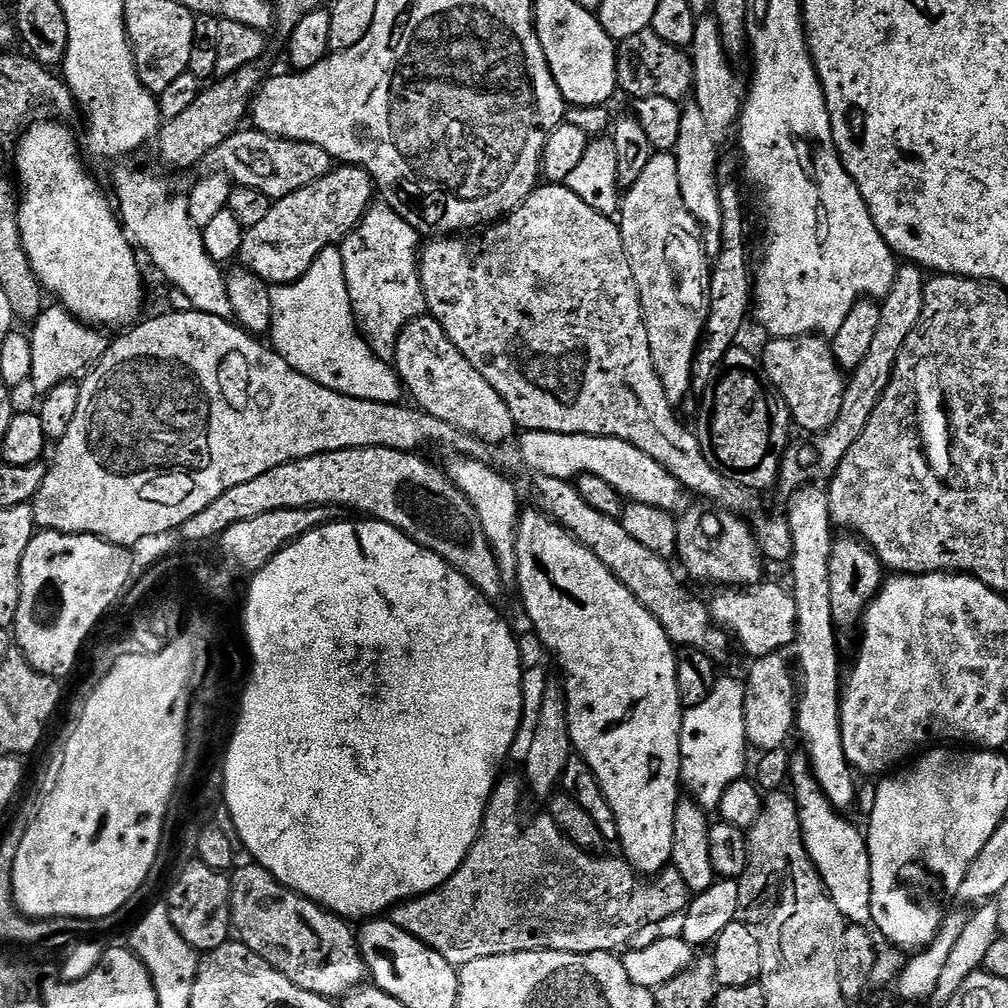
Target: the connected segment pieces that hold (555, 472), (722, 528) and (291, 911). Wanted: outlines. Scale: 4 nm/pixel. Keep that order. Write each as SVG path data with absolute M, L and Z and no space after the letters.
M521 431L518 436L520 440L520 460L536 476L549 476L558 480L575 481L578 476L593 476L602 478L602 482L610 482L614 490L624 497L625 501L645 504L651 508L660 508L664 512L675 513L675 508L683 509L686 489L678 482L678 478L670 475L664 467L650 454L638 450L625 440L619 440L613 436L587 436L586 434L558 434L557 432L529 432Z
M685 511L685 516L679 517L678 556L681 561L684 559L685 570L704 584L720 584L716 586L728 590L748 590L759 585L765 579L766 561L760 551L756 533L747 520L729 511L712 511L714 512Z
M252 866L249 872L244 872L240 876L240 881L237 879L232 886L232 905L233 905L233 919L234 928L242 939L243 947L249 948L254 954L258 954L266 962L270 962L270 966L279 970L282 974L286 974L286 978L290 978L290 982L294 982L294 986L298 986L307 992L313 992L319 996L326 996L329 998L343 998L349 993L356 991L365 983L366 980L366 965L363 956L360 954L360 945L358 943L358 936L355 931L350 929L349 921L336 916L333 912L329 912L320 907L312 900L308 900L301 896L299 892L294 892L292 889L286 887L285 884L278 883L269 872L262 867Z

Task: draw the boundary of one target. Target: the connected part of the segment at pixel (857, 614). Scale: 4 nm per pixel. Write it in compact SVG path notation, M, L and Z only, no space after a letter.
M852 534L833 539L830 556L830 610L841 637L861 627L869 604L881 595L886 584L886 569L871 546Z

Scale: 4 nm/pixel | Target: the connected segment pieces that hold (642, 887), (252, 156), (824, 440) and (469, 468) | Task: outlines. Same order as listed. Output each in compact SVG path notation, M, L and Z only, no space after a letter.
M501 783L499 787L497 787L496 791L492 793L492 802L488 806L488 815L484 818L484 827L480 833L480 838L476 842L475 848L472 849L468 854L468 859L464 861L464 864L459 868L456 872L456 875L450 877L448 879L447 884L442 885L441 888L437 888L434 892L429 892L423 896L414 898L410 900L408 903L405 903L403 906L397 907L395 911L391 913L390 919L393 920L394 923L399 928L404 928L407 930L410 935L414 938L418 938L421 942L423 942L426 946L430 946L434 950L438 950L438 954L442 954L442 958L446 958L446 962L450 962L453 964L455 968L458 970L463 968L464 965L469 964L470 962L478 962L482 958L494 958L495 956L506 956L508 954L518 954L519 952L569 952L570 954L594 954L595 952L610 952L615 953L616 948L620 948L623 944L628 944L632 939L635 938L636 935L639 934L643 928L648 928L651 924L660 924L663 922L667 916L676 916L679 917L681 913L687 909L690 903L690 893L688 887L686 886L686 882L682 882L682 874L678 874L678 870L674 867L667 867L664 869L662 875L659 877L660 884L652 884L656 882L649 882L647 879L642 878L641 873L637 872L635 868L632 867L631 864L628 863L627 860L623 858L617 858L617 860L610 860L611 858L601 858L599 856L592 856L590 853L583 852L582 849L579 849L578 846L574 844L570 840L570 838L564 836L562 830L559 829L559 826L555 824L555 817L551 814L544 814L544 816L536 816L533 818L529 824L520 825L520 816L516 813L516 803L520 800L520 792L515 788L512 784L504 784Z
M255 130L237 132L218 149L218 156L224 159L223 171L231 176L233 185L258 190L273 202L318 182L334 167L331 154L318 146L297 140L282 140Z
M904 264L897 269L895 284L890 292L883 299L880 306L880 318L878 332L870 345L866 358L862 364L851 373L850 379L847 381L844 391L844 411L835 428L829 428L827 432L821 432L815 437L813 444L804 444L792 457L787 461L783 461L782 467L778 473L779 487L784 487L788 494L795 493L797 490L811 485L815 476L824 475L825 478L835 476L836 469L839 468L844 456L852 449L853 442L858 439L862 433L869 427L876 411L876 404L880 401L880 395L888 388L888 384L892 381L892 375L896 369L896 363L901 352L905 349L908 341L913 334L919 329L923 321L926 309L924 307L924 285L926 276L923 269L913 264Z
M456 458L452 465L447 465L448 477L470 498L474 510L478 510L478 518L486 530L486 538L492 543L500 570L505 577L512 578L516 574L516 531L520 525L522 503L516 497L516 488L500 472L495 472L480 458Z

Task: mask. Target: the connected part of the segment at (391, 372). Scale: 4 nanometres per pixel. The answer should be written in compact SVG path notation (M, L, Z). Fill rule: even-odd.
M339 249L325 251L301 280L272 288L270 344L291 368L343 396L401 403L402 385L395 367L372 352L357 327Z

